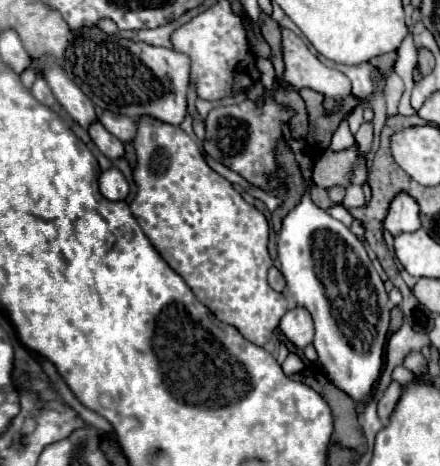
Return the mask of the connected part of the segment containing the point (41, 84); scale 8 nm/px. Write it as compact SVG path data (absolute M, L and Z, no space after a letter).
M39 76L37 80L35 80L35 84L33 84L33 88L31 88L31 94L41 102L41 104L45 104L45 106L53 106L57 100L55 100L55 96L53 96L53 92L51 92L51 88L49 88L49 84Z

